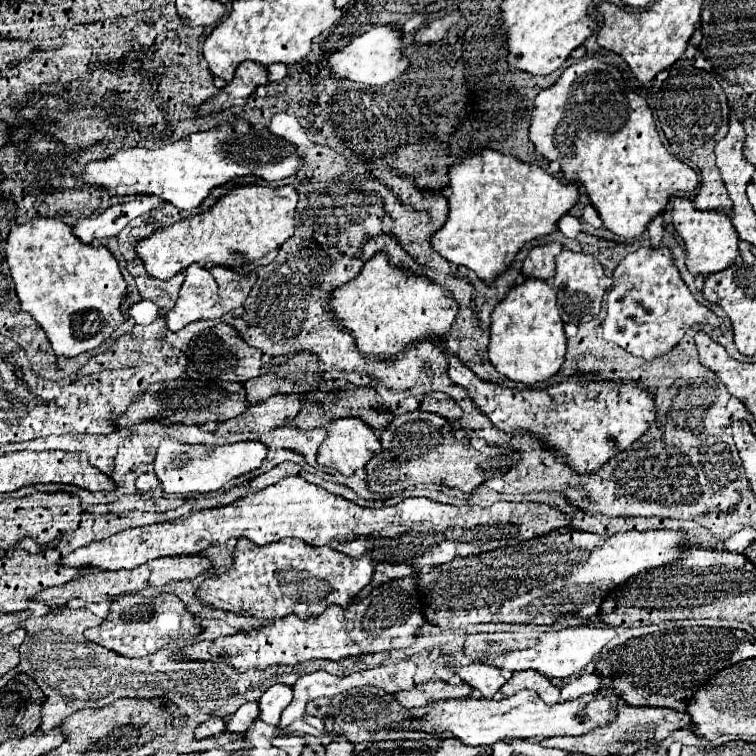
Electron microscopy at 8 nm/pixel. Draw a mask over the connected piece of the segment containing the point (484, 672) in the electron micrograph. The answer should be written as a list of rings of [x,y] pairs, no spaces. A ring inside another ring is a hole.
[[[470,663],[456,671],[464,683],[482,693],[482,697],[492,697],[504,683],[504,675],[498,667],[486,663]]]

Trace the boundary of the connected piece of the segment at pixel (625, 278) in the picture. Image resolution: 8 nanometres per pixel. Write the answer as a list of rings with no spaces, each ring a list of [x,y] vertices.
[[[640,247],[618,263],[608,293],[608,313],[602,323],[606,341],[620,345],[636,357],[654,359],[668,353],[696,323],[718,327],[722,317],[694,299],[674,265],[670,247]]]

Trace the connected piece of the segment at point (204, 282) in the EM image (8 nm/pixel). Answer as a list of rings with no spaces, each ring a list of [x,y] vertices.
[[[190,265],[186,271],[184,285],[180,289],[174,311],[166,315],[168,329],[180,331],[192,321],[198,321],[202,313],[218,301],[218,283],[212,273],[202,265]]]

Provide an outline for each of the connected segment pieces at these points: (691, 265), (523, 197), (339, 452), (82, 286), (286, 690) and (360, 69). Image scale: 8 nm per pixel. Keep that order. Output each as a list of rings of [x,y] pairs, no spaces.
[[[676,197],[672,201],[672,223],[686,243],[686,265],[692,275],[710,275],[722,271],[738,259],[738,233],[734,233],[734,227],[726,213],[700,211],[694,209],[690,199]]]
[[[482,149],[480,153],[470,153],[460,163],[452,165],[448,171],[448,219],[432,235],[432,247],[448,261],[456,265],[470,267],[482,281],[490,283],[494,277],[506,271],[510,261],[516,257],[520,247],[536,237],[552,233],[558,219],[568,213],[578,201],[576,183],[562,183],[548,171],[536,165],[528,165],[512,155],[504,155],[494,149]]]
[[[346,417],[328,429],[328,437],[318,449],[318,463],[350,477],[380,451],[382,445],[374,429],[356,417]]]
[[[34,217],[24,225],[12,225],[6,261],[22,311],[30,313],[46,331],[56,355],[76,357],[92,351],[124,323],[120,301],[126,293],[126,281],[118,269],[118,261],[106,247],[82,243],[66,223]]]
[[[272,685],[262,697],[260,697],[260,719],[264,719],[268,725],[276,725],[282,709],[290,705],[292,701],[292,687],[290,685]]]
[[[394,25],[372,27],[370,31],[352,39],[342,51],[332,53],[332,57],[328,59],[328,65],[334,77],[352,79],[358,83],[368,83],[368,85],[386,85],[394,81],[396,77],[404,73],[408,63],[410,63],[408,57],[404,57],[402,53],[402,31],[394,29]]]

